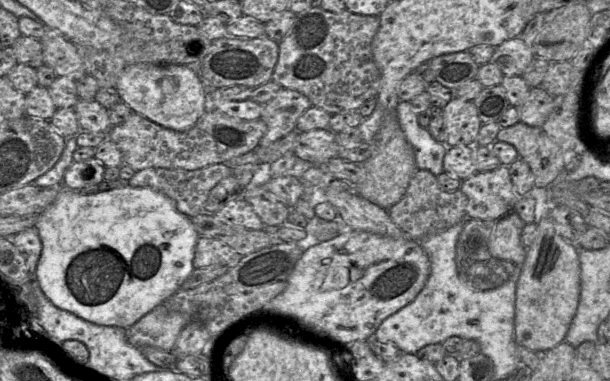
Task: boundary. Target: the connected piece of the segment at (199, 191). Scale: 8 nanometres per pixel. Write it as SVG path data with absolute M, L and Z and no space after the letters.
M215 163L195 170L166 169L166 168L145 168L136 171L128 181L131 187L149 187L165 194L170 198L177 210L189 217L204 212L204 205L209 192L225 177L233 175L234 168L225 166L223 163Z

